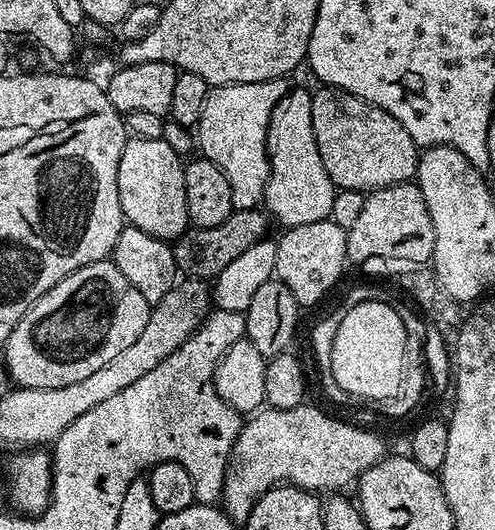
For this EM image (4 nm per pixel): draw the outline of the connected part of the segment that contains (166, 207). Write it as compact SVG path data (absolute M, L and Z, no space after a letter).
M130 136L123 147L123 155L119 155L117 182L119 203L126 222L139 227L139 231L147 231L147 235L155 235L161 241L173 243L190 228L190 223L187 215L187 195L183 191L185 165L180 155L167 142L165 139L139 139Z

